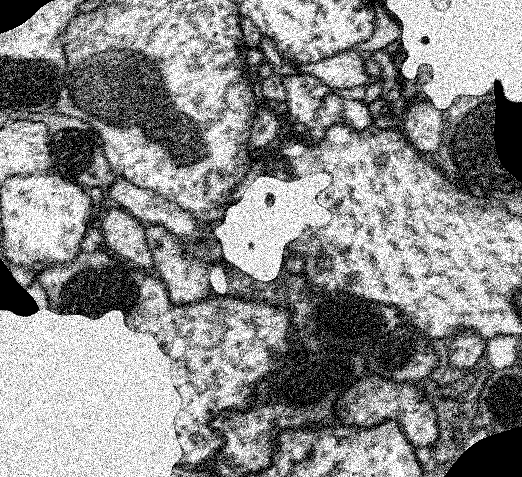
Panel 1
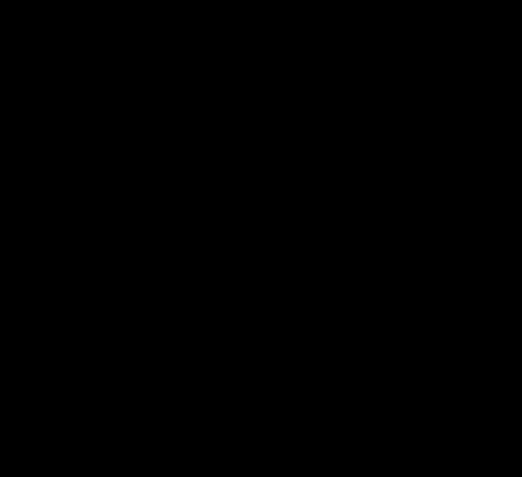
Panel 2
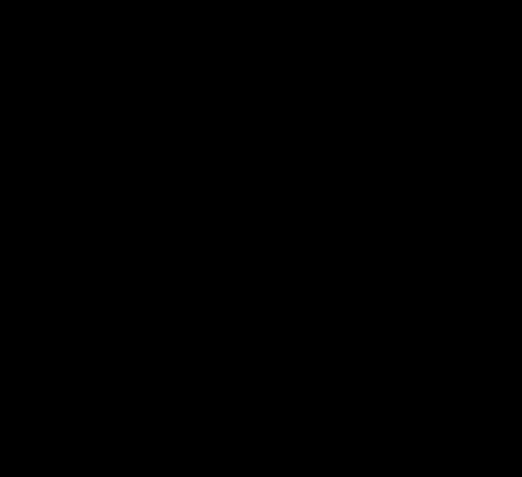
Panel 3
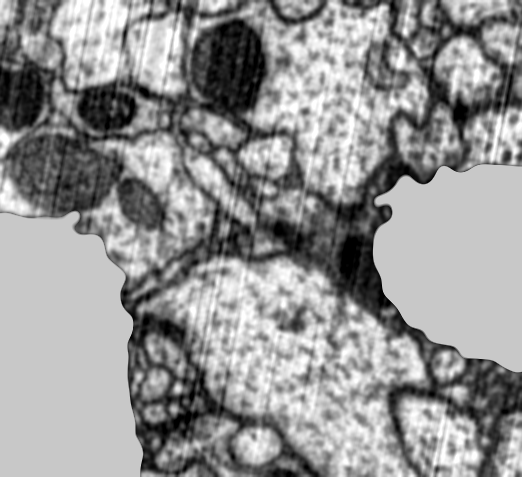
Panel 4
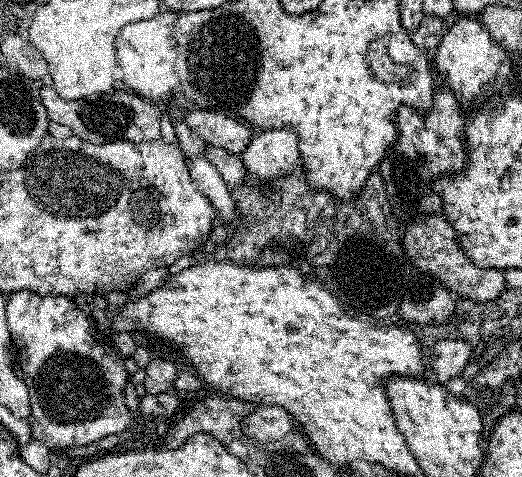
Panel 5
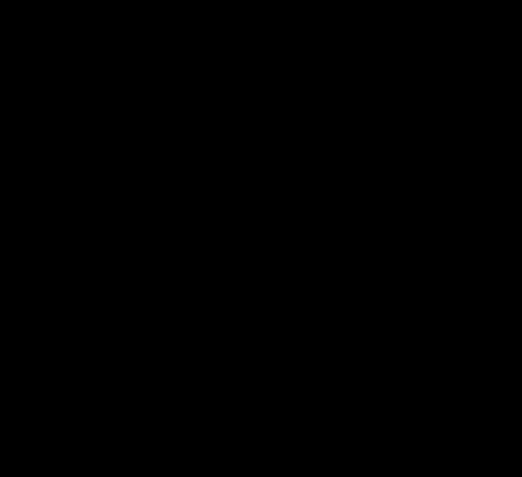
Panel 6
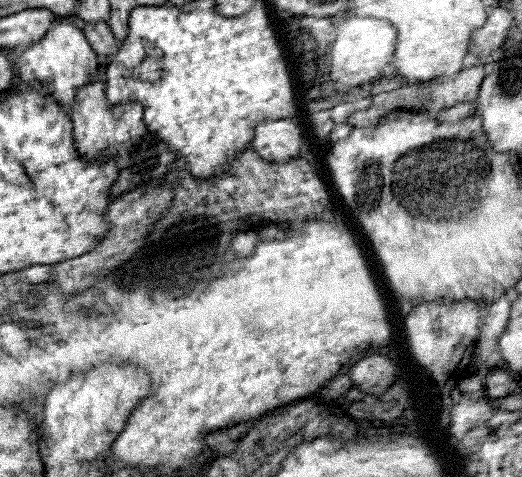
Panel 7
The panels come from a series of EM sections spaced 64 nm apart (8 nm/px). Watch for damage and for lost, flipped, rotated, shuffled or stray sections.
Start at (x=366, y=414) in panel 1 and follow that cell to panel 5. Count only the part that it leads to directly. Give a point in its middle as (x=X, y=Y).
(x=431, y=242)

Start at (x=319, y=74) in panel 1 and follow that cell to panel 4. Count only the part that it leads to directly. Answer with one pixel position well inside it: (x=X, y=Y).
(x=154, y=389)

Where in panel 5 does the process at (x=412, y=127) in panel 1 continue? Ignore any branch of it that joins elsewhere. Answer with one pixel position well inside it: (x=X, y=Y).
(x=266, y=423)

